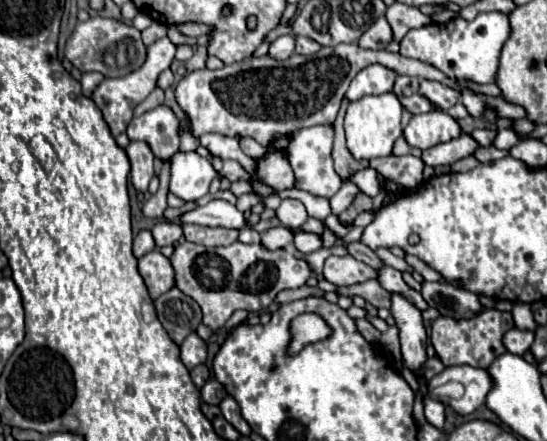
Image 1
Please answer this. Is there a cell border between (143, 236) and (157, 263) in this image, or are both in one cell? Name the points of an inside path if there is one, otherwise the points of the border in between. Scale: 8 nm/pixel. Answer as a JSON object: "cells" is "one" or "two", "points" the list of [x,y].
{"cells":"two","points":[[138,258],[143,257],[144,255],[146,255],[146,253],[150,253],[150,251],[154,251],[154,249],[157,248]]}

